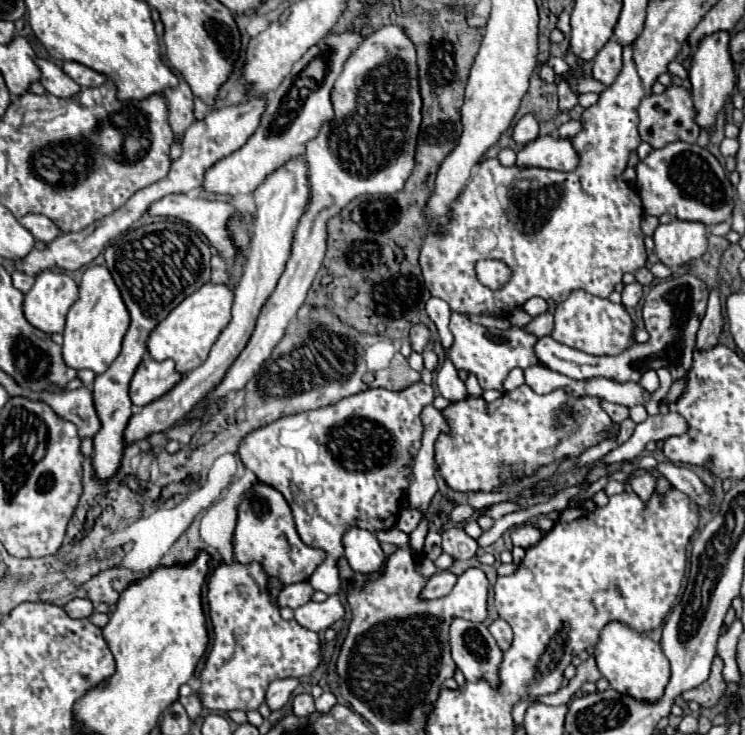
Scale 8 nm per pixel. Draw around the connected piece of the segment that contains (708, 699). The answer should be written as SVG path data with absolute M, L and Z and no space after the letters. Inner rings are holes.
M717 655L713 659L713 667L711 667L711 675L705 683L701 683L701 687L695 687L693 691L685 691L685 695L681 695L685 701L697 701L703 709L711 709L719 703L719 699L725 695L727 691L727 683L721 675L723 671L723 659Z

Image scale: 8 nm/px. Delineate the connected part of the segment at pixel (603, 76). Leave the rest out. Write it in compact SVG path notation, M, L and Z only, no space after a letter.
M611 39L593 59L593 79L609 87L621 71L621 51L623 49L617 47L617 43L613 43Z

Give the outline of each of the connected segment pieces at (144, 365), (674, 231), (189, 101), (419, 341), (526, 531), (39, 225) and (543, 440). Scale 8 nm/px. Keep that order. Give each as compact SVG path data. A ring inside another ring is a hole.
M145 357L131 379L131 389L129 389L131 403L143 407L165 395L179 379L181 375L175 371L175 363L171 359L159 363Z
M675 219L655 229L653 241L661 263L667 267L687 265L707 251L707 227L703 223Z
M175 71L175 75L179 77L179 85L175 89L165 91L165 97L169 103L169 125L173 129L173 135L183 137L187 127L195 121L195 117L193 117L193 93L177 71Z
M417 323L417 325L413 325L411 327L411 345L413 345L413 351L417 351L417 353L421 353L427 345L429 345L429 341L431 341L431 331L429 331L429 327L427 325L423 325L423 323Z
M531 523L519 525L517 529L511 531L511 541L513 541L513 545L523 547L523 549L529 549L529 547L537 545L539 539L541 539L541 531L539 531L537 527L533 527Z
M25 215L19 219L19 223L27 227L37 241L45 241L45 243L51 243L61 233L59 227L45 215Z
M527 385L509 391L489 405L483 399L467 397L451 403L443 415L451 427L451 435L439 435L435 463L451 489L467 493L489 493L501 485L511 485L551 461L577 457L619 431L619 425L611 425L597 397L569 397L561 389L549 395L537 395Z

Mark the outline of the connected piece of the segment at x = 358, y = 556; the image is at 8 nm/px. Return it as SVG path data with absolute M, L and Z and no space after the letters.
M351 527L343 535L343 547L345 547L345 559L351 565L353 571L359 573L373 573L383 567L385 555L371 531Z

